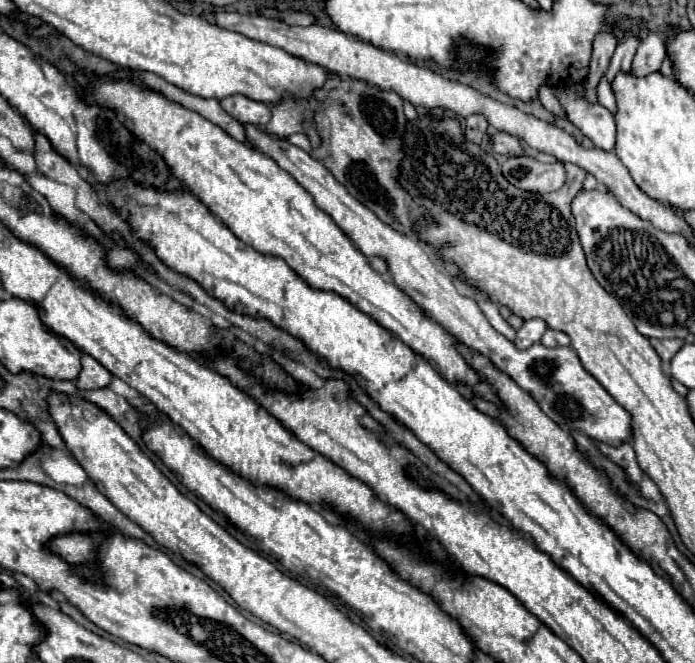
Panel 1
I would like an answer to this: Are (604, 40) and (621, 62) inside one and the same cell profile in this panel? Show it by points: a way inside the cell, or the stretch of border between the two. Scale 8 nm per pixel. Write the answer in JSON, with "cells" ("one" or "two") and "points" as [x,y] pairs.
{"cells":"two","points":[[606,77],[608,67],[611,63],[611,58],[613,57],[615,48],[618,45]]}

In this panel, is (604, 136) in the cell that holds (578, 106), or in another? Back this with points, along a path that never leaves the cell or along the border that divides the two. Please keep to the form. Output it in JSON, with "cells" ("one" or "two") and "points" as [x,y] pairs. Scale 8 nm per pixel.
{"cells":"one","points":[[591,124]]}

